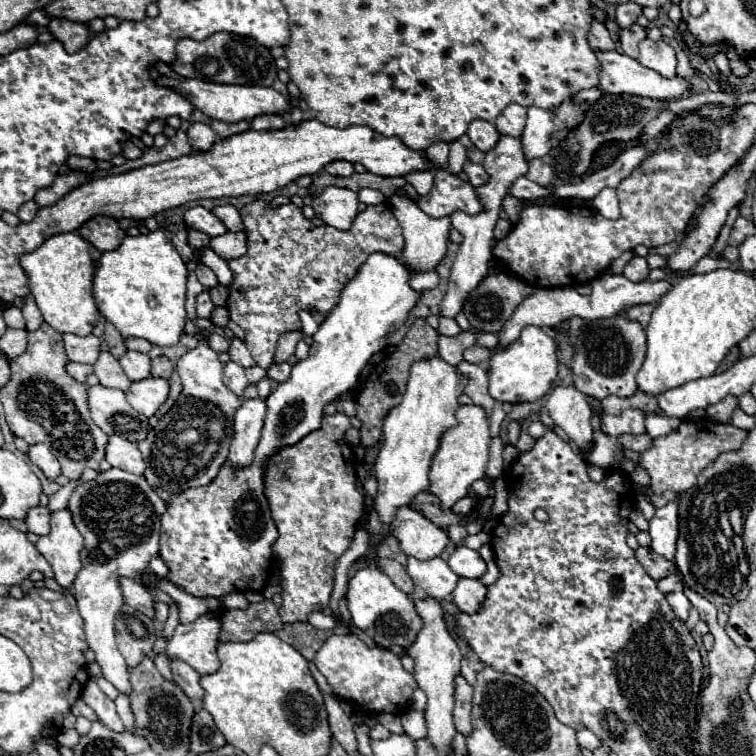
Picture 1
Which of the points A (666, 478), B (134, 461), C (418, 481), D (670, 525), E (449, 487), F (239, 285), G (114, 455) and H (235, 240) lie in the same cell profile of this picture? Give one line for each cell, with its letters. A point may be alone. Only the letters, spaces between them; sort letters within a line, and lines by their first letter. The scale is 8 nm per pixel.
A
B G
C
D
E
F
H

